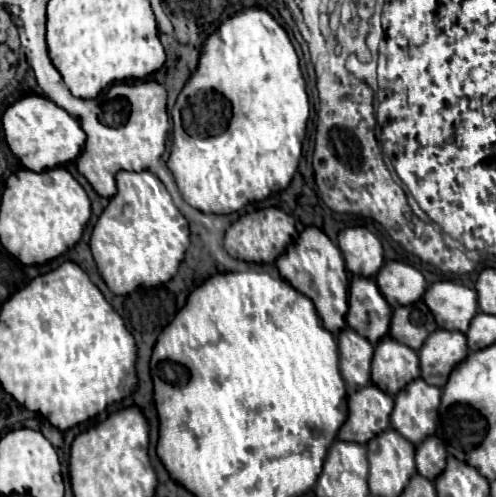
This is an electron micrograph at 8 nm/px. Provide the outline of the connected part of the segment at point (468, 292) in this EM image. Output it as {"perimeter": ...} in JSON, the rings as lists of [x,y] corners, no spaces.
{"perimeter":[[[437,282],[429,286],[423,300],[441,328],[459,330],[463,334],[469,330],[469,324],[479,310],[477,292],[455,282]]]}

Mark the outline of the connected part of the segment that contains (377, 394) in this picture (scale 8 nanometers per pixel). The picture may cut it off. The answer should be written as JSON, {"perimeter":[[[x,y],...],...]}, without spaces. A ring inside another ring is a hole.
{"perimeter":[[[365,386],[347,396],[347,420],[339,430],[339,438],[345,442],[367,444],[375,434],[389,428],[389,416],[393,410],[393,398],[377,386]]]}

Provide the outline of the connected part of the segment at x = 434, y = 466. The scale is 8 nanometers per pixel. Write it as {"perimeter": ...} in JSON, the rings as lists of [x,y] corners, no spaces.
{"perimeter":[[[437,436],[427,438],[415,452],[415,466],[421,476],[427,480],[435,480],[443,474],[447,466],[447,450],[443,450],[443,442]]]}

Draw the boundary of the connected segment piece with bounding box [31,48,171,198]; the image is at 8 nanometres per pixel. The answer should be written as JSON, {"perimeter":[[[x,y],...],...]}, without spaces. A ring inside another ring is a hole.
{"perimeter":[[[43,48],[39,50],[41,52],[35,52],[37,60],[31,62],[37,84],[41,86],[43,94],[49,100],[53,100],[57,106],[61,106],[63,110],[67,110],[71,116],[75,116],[81,122],[81,128],[87,134],[87,142],[85,142],[83,152],[77,158],[77,170],[89,180],[89,184],[97,190],[97,194],[105,198],[113,198],[117,194],[115,174],[119,170],[141,172],[159,164],[159,158],[165,152],[167,132],[171,130],[170,116],[167,114],[167,90],[159,82],[147,80],[147,82],[135,82],[135,84],[117,84],[107,92],[107,98],[103,96],[93,98],[93,100],[75,98],[65,86],[61,74],[51,64],[49,56],[43,52]],[[127,104],[131,104],[131,112],[125,124],[121,124],[121,108],[127,110],[125,108]]]}

